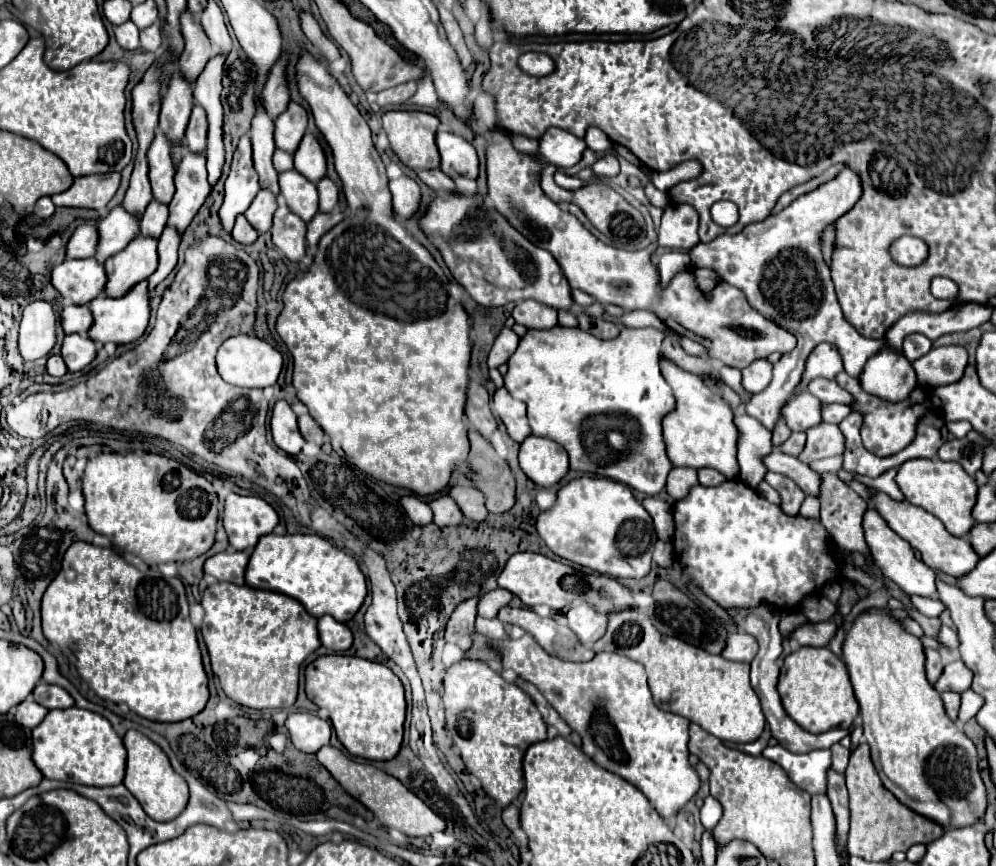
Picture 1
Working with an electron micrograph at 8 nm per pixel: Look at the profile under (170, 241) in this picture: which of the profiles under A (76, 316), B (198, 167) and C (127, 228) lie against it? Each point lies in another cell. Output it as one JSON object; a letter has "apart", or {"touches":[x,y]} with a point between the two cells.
{"A":"apart","B":{"touches":[174,228]},"C":"apart"}

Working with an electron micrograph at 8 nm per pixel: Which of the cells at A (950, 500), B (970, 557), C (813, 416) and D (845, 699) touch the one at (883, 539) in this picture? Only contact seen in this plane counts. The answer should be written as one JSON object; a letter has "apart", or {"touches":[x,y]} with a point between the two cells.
{"A":"apart","B":{"touches":[891,527]},"C":"apart","D":"apart"}

